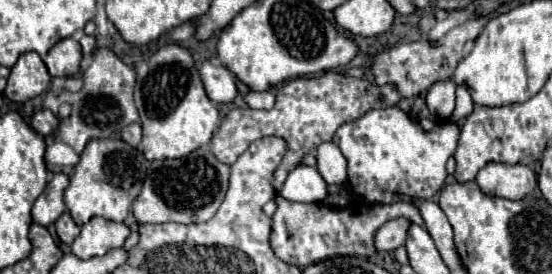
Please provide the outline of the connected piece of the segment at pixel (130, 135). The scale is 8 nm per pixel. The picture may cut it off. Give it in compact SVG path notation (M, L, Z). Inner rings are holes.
M131 123L121 131L121 139L127 141L131 147L139 147L141 143L141 125L139 123Z

